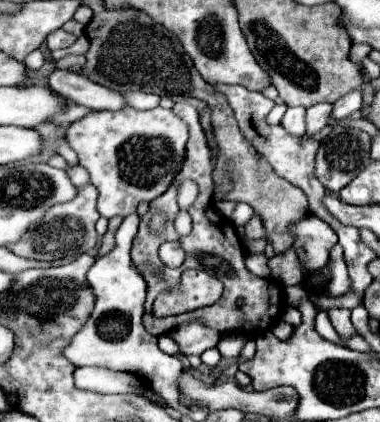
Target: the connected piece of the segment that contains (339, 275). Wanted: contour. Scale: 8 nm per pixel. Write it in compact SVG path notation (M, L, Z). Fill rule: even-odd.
M337 244L331 254L329 254L329 264L331 268L331 280L327 286L327 296L337 296L337 294L345 294L349 288L349 276L347 276L347 266L343 260L343 248L341 244Z

